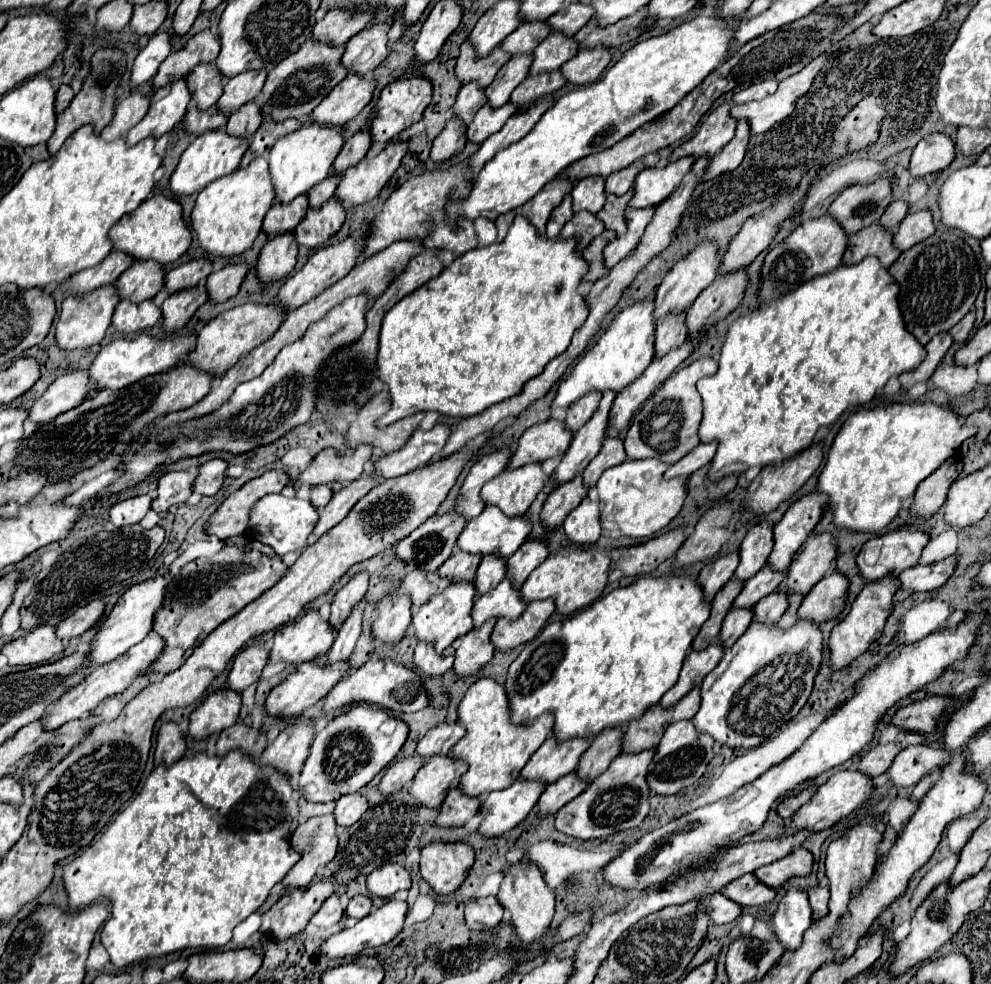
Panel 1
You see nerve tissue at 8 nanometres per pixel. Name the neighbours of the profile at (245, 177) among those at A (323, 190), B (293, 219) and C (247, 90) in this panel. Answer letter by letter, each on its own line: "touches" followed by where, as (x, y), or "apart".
A: apart
B: touches (265, 214)
C: apart

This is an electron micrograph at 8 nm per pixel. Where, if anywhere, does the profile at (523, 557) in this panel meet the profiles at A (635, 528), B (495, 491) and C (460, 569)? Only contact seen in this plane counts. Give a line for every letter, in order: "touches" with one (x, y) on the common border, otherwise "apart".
A: apart
B: apart
C: apart

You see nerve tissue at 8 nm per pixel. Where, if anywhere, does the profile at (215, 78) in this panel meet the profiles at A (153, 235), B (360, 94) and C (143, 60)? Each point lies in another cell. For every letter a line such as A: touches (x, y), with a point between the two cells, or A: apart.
A: apart
B: apart
C: apart

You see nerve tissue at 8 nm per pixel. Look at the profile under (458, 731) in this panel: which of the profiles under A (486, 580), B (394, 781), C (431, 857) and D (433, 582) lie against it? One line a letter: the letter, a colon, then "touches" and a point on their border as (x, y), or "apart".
A: apart
B: touches (420, 756)
C: apart
D: apart

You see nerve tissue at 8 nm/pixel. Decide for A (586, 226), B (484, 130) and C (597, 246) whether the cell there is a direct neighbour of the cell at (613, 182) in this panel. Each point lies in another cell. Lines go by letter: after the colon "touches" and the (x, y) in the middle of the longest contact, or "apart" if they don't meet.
A: apart
B: apart
C: apart

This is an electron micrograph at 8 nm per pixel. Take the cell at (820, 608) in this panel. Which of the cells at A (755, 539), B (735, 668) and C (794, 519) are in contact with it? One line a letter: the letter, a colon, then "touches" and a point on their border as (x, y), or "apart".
A: apart
B: touches (809, 620)
C: apart

